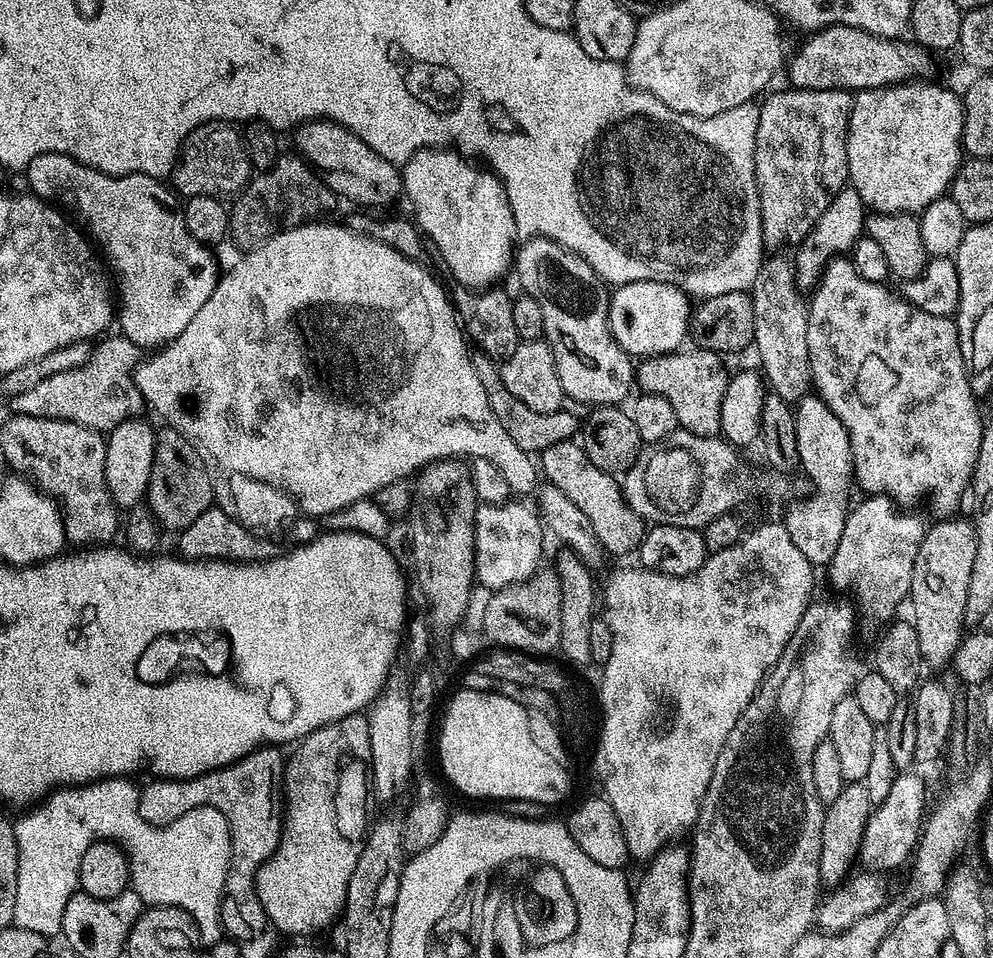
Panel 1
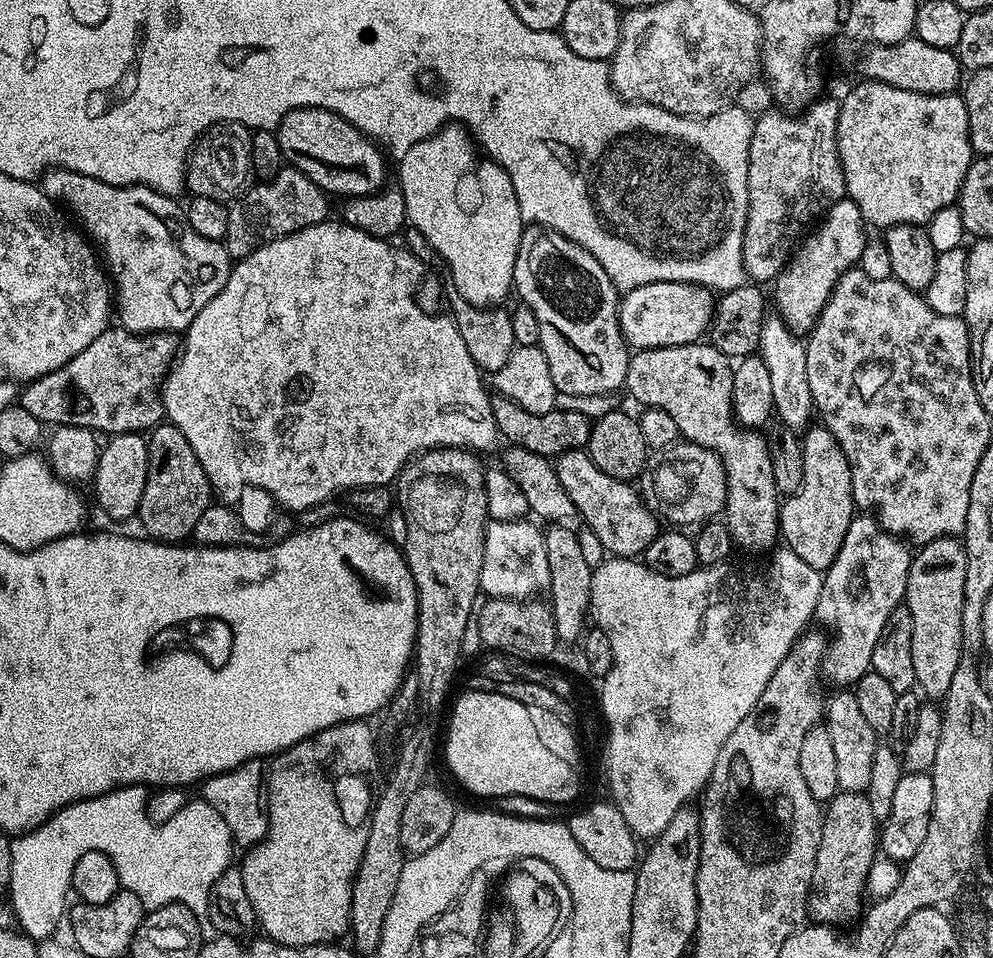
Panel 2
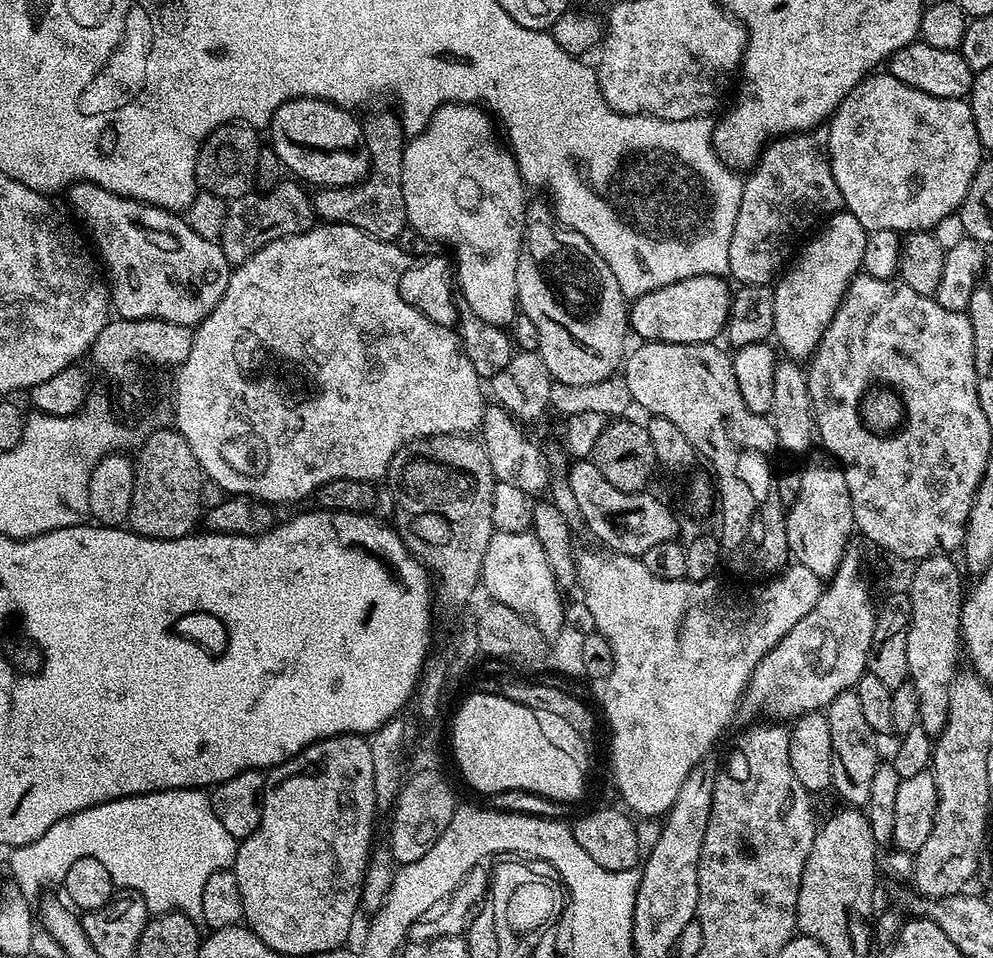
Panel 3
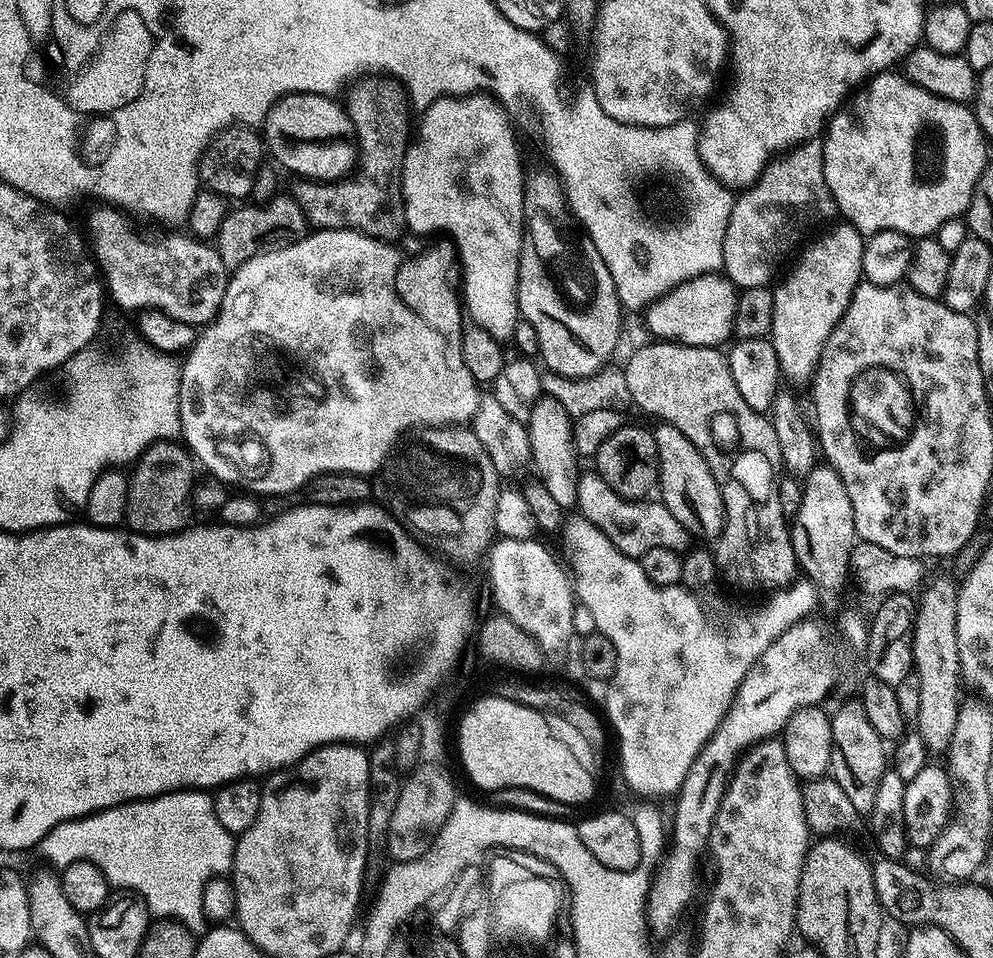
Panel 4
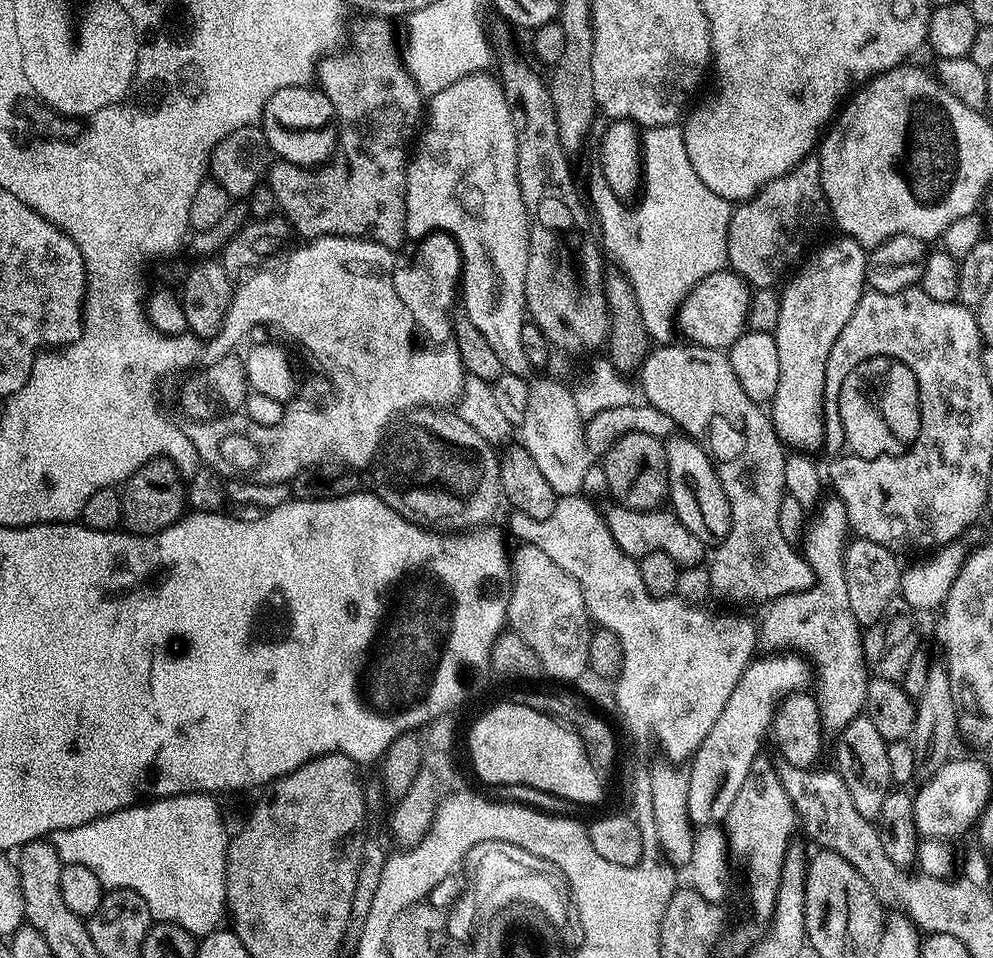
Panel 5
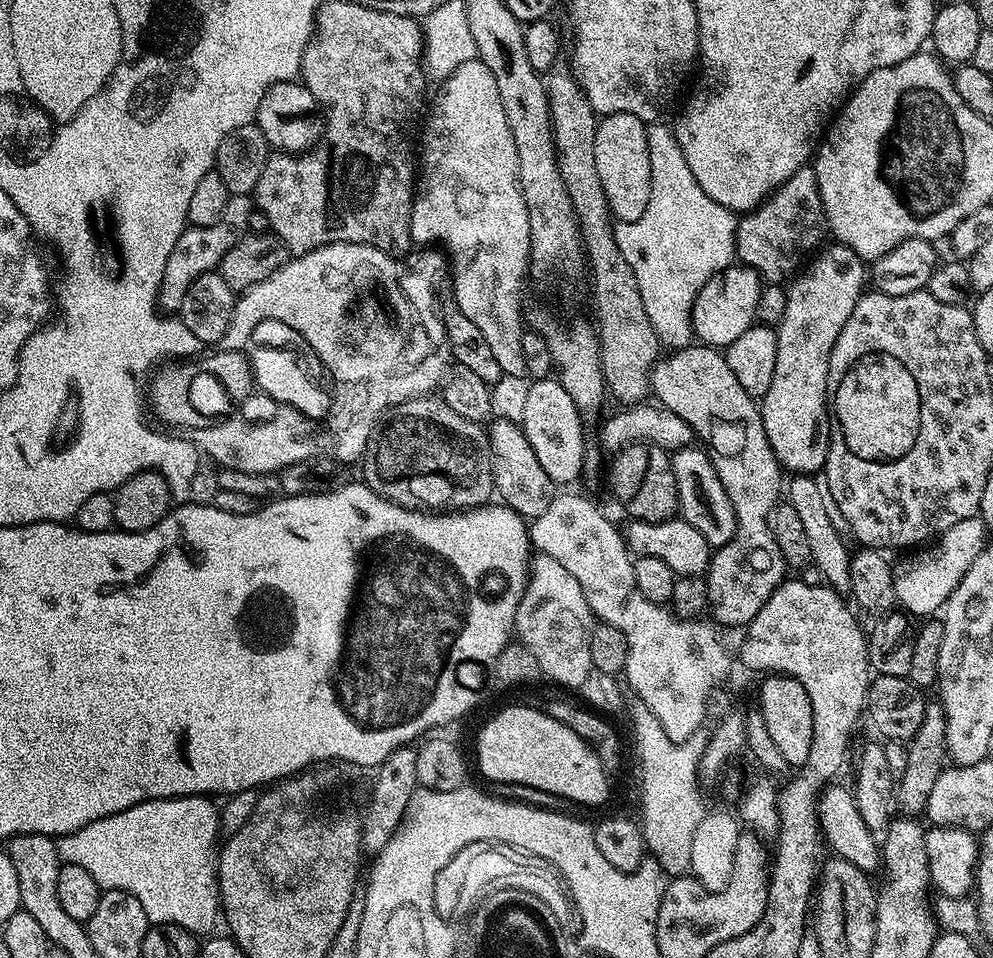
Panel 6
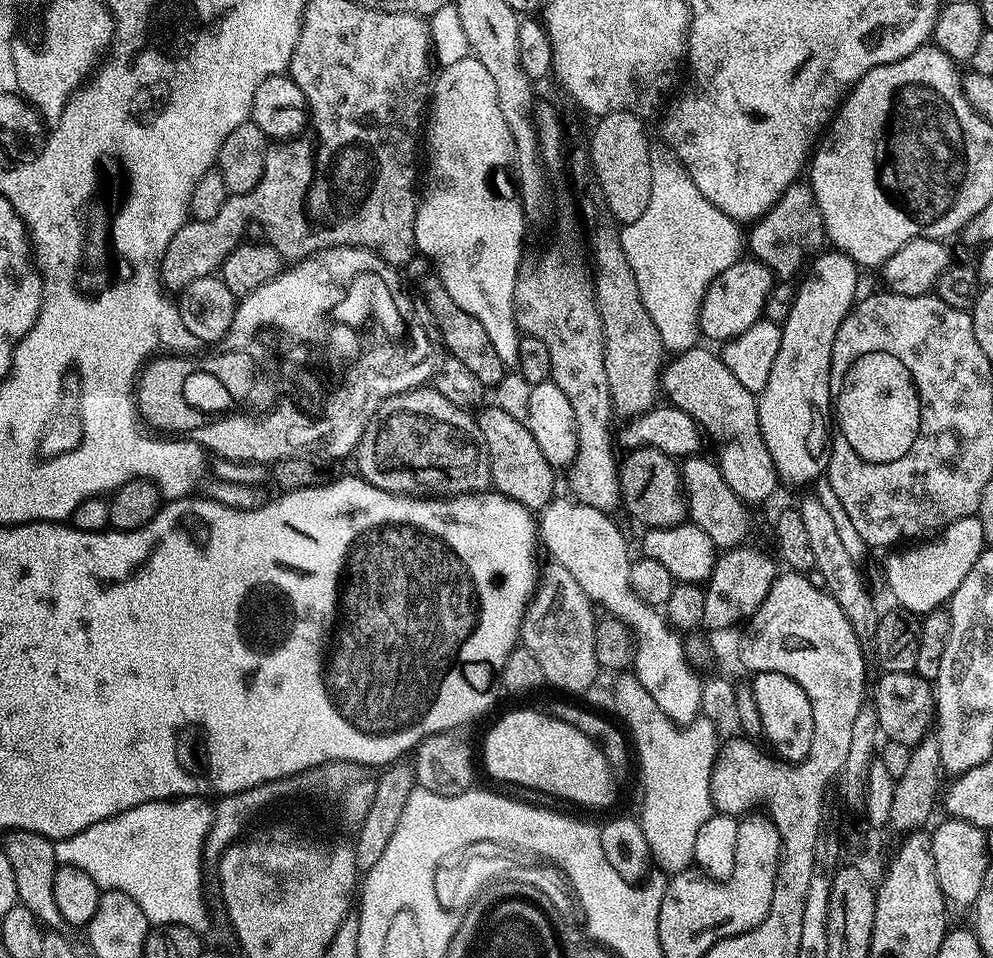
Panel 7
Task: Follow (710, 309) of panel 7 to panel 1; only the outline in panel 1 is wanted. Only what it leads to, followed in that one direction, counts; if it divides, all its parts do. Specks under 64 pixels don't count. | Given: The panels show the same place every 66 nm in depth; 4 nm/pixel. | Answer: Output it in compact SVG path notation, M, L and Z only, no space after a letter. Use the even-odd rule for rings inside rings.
M643 280L611 289L608 298L608 325L610 334L633 358L659 356L675 352L690 336L690 321L694 311L690 297L678 286L666 282Z

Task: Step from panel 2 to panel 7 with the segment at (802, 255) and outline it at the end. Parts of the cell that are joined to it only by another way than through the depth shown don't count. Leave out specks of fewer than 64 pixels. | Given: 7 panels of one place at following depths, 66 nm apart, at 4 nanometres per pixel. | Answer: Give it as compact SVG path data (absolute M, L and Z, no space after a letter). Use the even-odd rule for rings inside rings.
M828 250L821 253L812 263L812 268L808 280L797 290L792 297L790 314L784 319L780 329L782 334L782 343L778 345L778 355L774 357L774 366L770 366L770 378L766 378L766 386L760 393L756 405L758 406L758 422L762 430L762 438L766 442L766 450L770 450L770 458L776 467L776 475L781 481L788 484L808 484L821 479L825 475L828 467L828 453L830 451L830 440L828 444L828 428L830 432L830 413L832 410L832 395L830 394L830 366L832 365L832 351L834 350L834 338L836 332L842 326L842 322L847 318L849 312L854 307L854 299L857 297L856 286L858 284L858 266L850 259L849 256L835 250Z

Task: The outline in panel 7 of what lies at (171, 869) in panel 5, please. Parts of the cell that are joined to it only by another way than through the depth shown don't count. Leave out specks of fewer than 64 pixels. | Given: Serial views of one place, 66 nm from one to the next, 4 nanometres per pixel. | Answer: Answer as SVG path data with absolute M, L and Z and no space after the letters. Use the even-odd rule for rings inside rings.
M199 796L140 804L102 822L94 822L94 826L86 826L86 830L70 838L55 841L57 865L86 870L101 890L130 894L130 898L142 906L142 914L146 914L149 925L181 924L195 932L207 933L208 910L204 906L204 878L200 874L200 864L204 857L204 840L212 828L213 811L213 805Z

